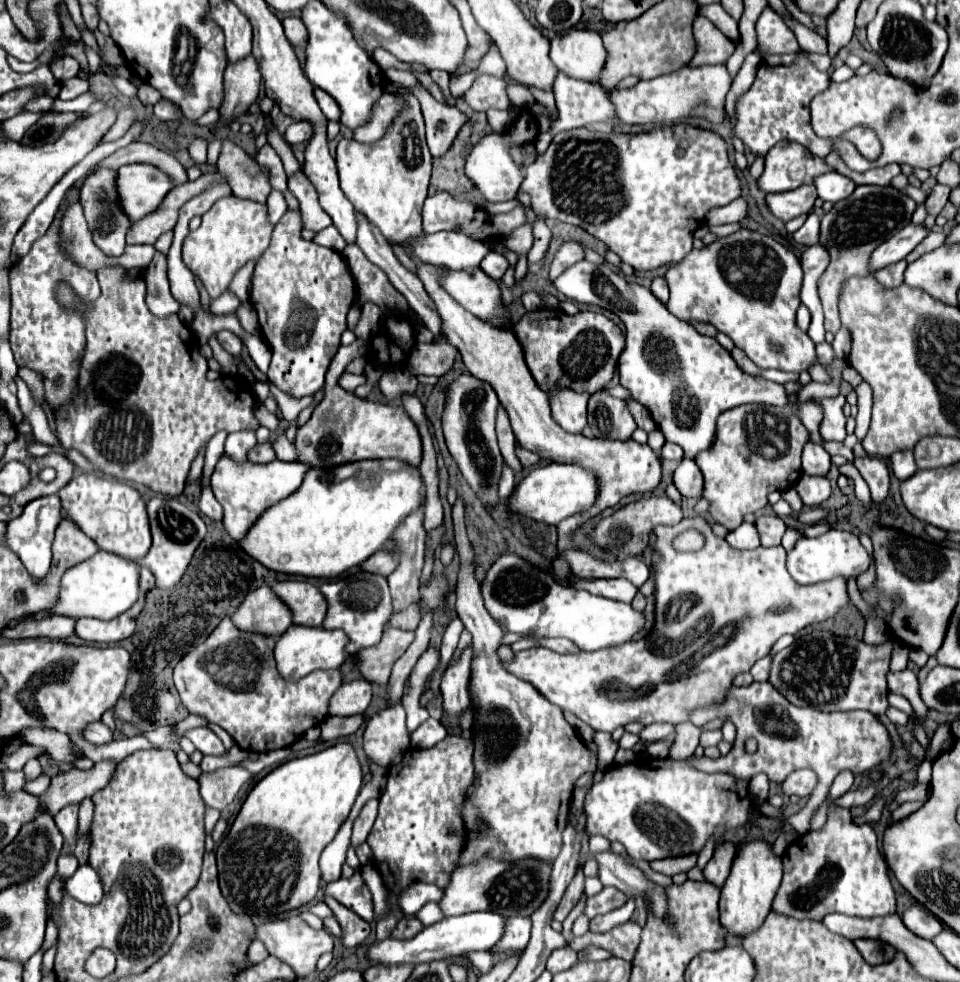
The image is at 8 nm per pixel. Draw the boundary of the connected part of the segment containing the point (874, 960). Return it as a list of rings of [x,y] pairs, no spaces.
[[[860,938],[854,944],[856,944],[858,952],[862,954],[862,958],[868,964],[884,964],[884,962],[890,962],[890,960],[894,960],[894,956],[898,952],[890,944],[880,942],[876,938]]]

